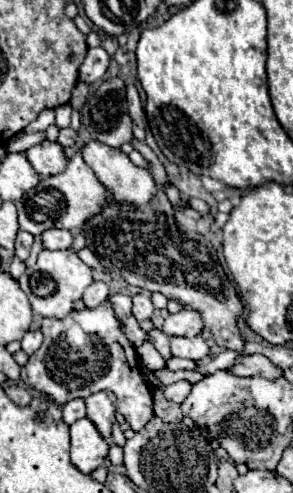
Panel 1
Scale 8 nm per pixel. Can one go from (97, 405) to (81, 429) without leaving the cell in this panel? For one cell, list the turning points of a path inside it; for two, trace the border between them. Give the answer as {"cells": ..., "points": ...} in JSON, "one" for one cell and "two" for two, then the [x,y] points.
{"cells":"two","points":[[87,417],[90,420],[92,420],[92,422],[96,425],[96,428],[98,428],[100,434],[104,436],[106,440],[110,440]]}

